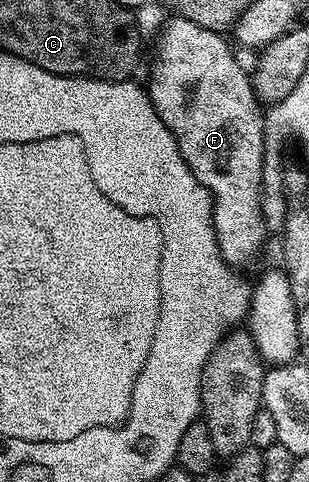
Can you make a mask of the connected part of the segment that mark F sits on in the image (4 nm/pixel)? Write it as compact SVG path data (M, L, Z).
M173 16L170 19L157 38L153 79L147 82L149 98L171 136L175 136L175 144L179 144L179 152L187 168L191 168L195 180L199 180L213 198L213 227L223 260L234 268L249 266L256 260L261 245L267 239L261 211L261 177L265 163L263 106L253 90L250 71L241 67L240 60L233 55L234 47L225 43L225 34L199 28L199 24L186 18Z

